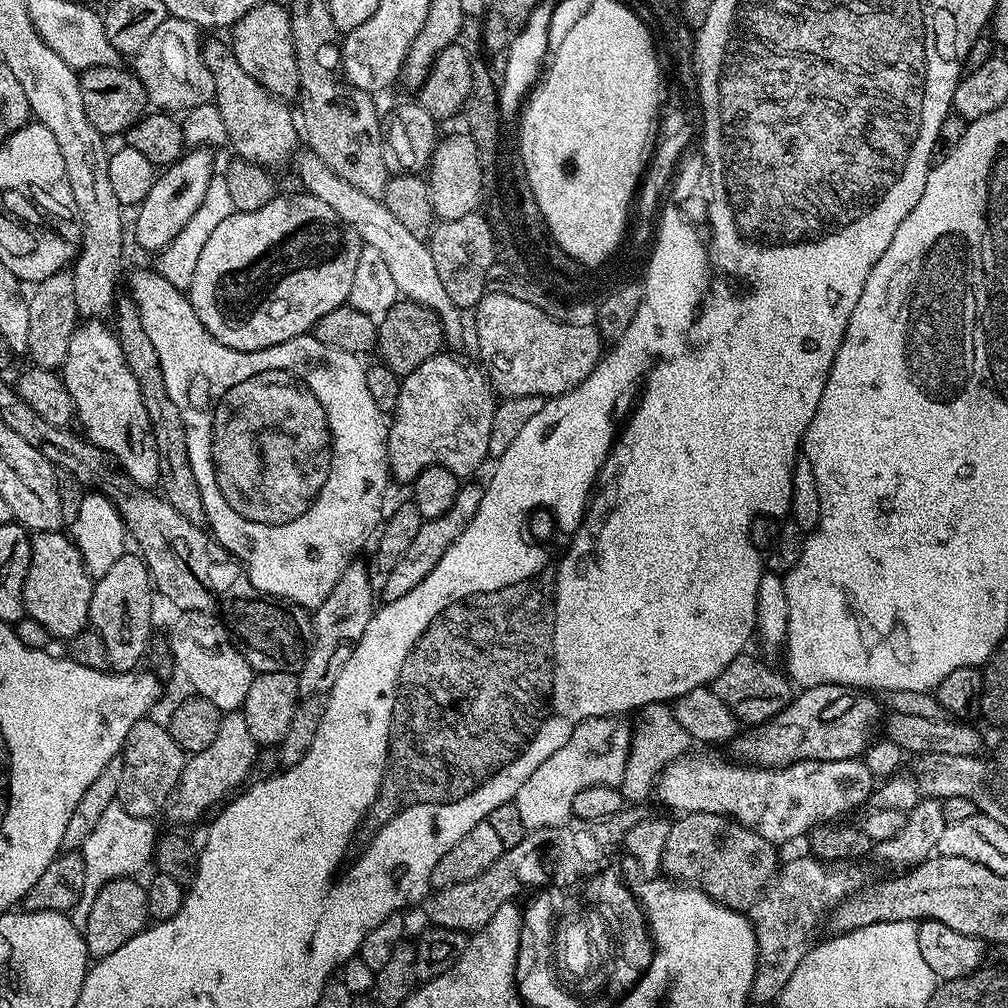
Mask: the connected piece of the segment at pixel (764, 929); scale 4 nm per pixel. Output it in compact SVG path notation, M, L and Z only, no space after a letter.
M811 854L796 856L793 860L788 860L779 865L778 871L771 884L761 892L760 896L750 909L750 919L752 929L756 935L756 977L752 983L751 999L760 1004L770 1005L779 998L782 988L786 982L793 977L794 970L798 967L798 962L802 961L807 952L814 945L817 939L816 927L823 925L826 914L831 912L837 904L859 888L863 888L866 883L861 865L856 862L828 862L817 860Z

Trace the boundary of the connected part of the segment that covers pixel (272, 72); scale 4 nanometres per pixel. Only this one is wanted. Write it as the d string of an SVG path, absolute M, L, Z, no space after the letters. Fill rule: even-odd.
M262 2L254 6L230 29L230 47L238 66L250 74L271 96L278 96L285 102L292 102L300 96L300 75L298 62L294 58L294 38L290 34L290 18L283 3Z

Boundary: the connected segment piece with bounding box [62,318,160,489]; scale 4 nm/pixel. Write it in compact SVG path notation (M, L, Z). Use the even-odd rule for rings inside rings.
M88 318L83 322L77 323L76 328L72 332L72 337L69 340L69 349L66 350L65 360L62 365L64 388L70 394L75 419L78 421L78 424L80 420L81 426L84 427L82 432L86 439L90 443L99 447L104 454L107 454L109 457L112 455L113 458L120 463L118 464L119 471L129 475L130 478L133 479L133 482L135 482L138 486L151 489L153 485L159 481L160 471L158 470L158 446L154 446L154 434L152 433L152 427L150 426L150 414L146 414L146 406L142 400L142 390L138 388L138 382L134 378L134 374L130 374L130 366L126 366L126 358L122 354L122 346L118 342L115 331L113 331L109 325L107 328L104 323L105 321L100 318Z

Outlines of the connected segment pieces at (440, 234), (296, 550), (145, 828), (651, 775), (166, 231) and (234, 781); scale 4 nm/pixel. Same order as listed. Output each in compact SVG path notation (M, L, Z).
M468 210L464 218L445 220L433 227L427 246L433 255L439 280L442 281L448 297L458 309L475 309L480 299L489 291L484 270L488 266L488 260L491 259L489 239L491 234L492 227L488 225L487 216L476 210Z
M148 268L138 269L129 278L128 288L132 291L129 292L130 299L138 306L142 326L146 334L150 334L150 343L158 353L158 362L162 362L162 378L166 378L166 390L174 406L178 406L178 411L182 414L182 422L186 426L186 450L190 454L190 470L194 470L198 490L202 490L202 506L206 510L210 535L243 564L244 571L248 573L248 581L265 597L314 610L322 606L326 598L330 598L330 590L338 586L338 578L342 578L346 566L350 566L359 557L356 555L359 554L360 547L377 535L386 512L384 495L388 492L388 484L390 485L388 424L385 413L380 412L378 406L374 406L374 398L370 398L370 389L366 387L365 365L360 364L361 357L357 353L326 346L318 342L312 334L295 336L278 346L253 352L222 346L222 342L218 342L218 338L214 338L210 330L202 326L187 295L176 288L174 282L166 282L160 272Z
M119 802L106 806L98 826L90 830L90 838L86 838L83 848L79 849L86 866L86 886L82 888L78 905L81 913L87 914L94 898L107 884L123 876L135 877L140 874L136 872L153 863L158 831L152 824L155 823L149 817L130 814Z
M651 703L639 709L638 717L633 721L632 742L624 770L623 780L619 784L625 801L640 802L653 793L655 782L660 772L672 761L685 755L692 746L692 741L682 724L678 722L675 711L667 704Z
M188 150L176 161L175 164L169 164L157 175L154 186L150 194L139 204L136 216L136 240L148 252L159 253L167 246L175 236L180 233L180 228L186 226L188 216L202 206L202 198L206 198L206 186L210 186L210 178L214 174L212 168L213 153L208 150Z
M243 711L221 715L218 738L214 738L214 742L210 742L206 750L187 757L170 812L173 812L182 823L188 824L191 820L198 819L211 804L219 805L225 798L231 797L241 787L239 784L248 780L252 763L256 761L257 751L258 746L254 738L250 738Z

